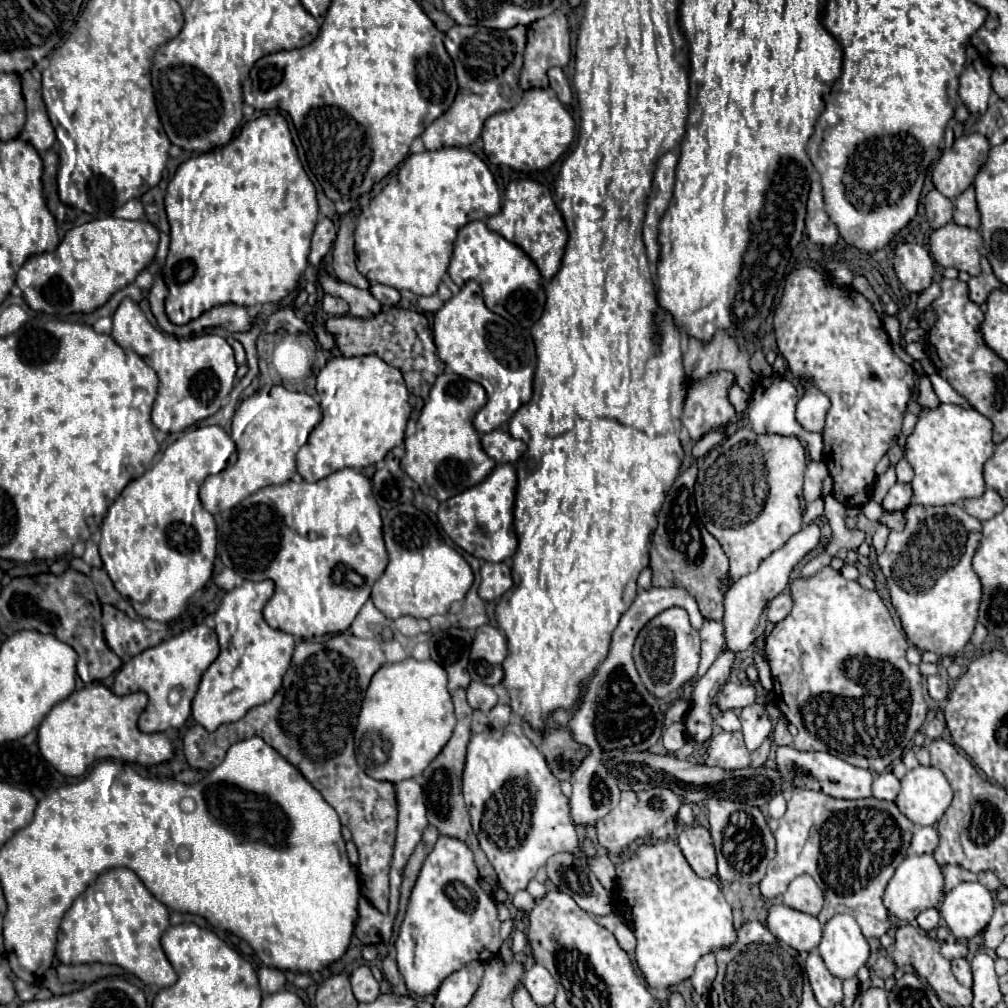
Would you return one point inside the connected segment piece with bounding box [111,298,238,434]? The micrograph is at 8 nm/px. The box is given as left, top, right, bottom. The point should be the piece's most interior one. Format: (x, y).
(196, 374)

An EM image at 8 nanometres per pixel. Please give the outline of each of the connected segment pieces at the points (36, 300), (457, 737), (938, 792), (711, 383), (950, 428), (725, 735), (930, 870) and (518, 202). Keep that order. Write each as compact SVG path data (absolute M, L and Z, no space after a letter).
M121 218L91 220L71 228L55 252L31 256L17 272L17 286L31 310L51 316L93 312L153 262L157 244L159 232L151 222Z
M457 688L453 692L453 702L455 702L455 714L457 714L457 726L453 730L453 736L445 744L445 748L439 752L439 756L423 772L423 778L425 778L423 790L425 790L425 796L427 796L427 820L441 834L447 834L447 836L453 836L453 838L459 838L459 840L467 842L467 846L475 852L475 862L477 862L481 878L487 880L487 882L493 882L495 880L495 870L493 870L487 856L481 852L481 848L477 844L475 832L471 828L471 816L469 816L467 804L465 804L463 794L461 794L461 776L463 776L463 768L465 768L465 750L467 750L467 744L469 744L469 738L471 738L469 724L471 724L473 708L469 708L463 688Z
M917 766L901 780L897 806L919 826L933 826L953 800L953 790L939 768Z
M711 372L709 376L691 382L687 386L687 396L685 396L685 406L681 414L681 424L687 428L691 440L699 440L703 434L715 430L715 428L727 428L739 420L737 410L729 402L729 388L735 384L735 376L731 372Z
M941 404L935 410L923 408L913 434L905 444L905 458L915 470L915 478L911 480L913 495L910 505L945 506L983 496L983 464L995 450L991 430L993 424L977 410L965 410L957 404Z
M719 732L711 736L703 762L725 770L747 768L751 762L751 752L745 748L741 732Z
M909 854L901 862L901 866L893 874L893 878L889 880L885 894L883 894L883 904L889 910L889 914L893 914L895 918L899 918L903 922L913 922L919 912L923 912L927 908L935 908L941 902L943 884L945 884L945 880L943 880L941 868L931 854L921 854L921 856Z
M527 178L509 182L507 192L505 192L503 210L497 216L487 218L485 224L493 232L501 234L505 240L521 246L529 254L529 258L537 264L545 280L551 280L555 276L555 272L561 266L563 250L567 244L567 228L565 228L561 212L557 210L551 198L551 190L547 186L541 186L539 182L533 182Z

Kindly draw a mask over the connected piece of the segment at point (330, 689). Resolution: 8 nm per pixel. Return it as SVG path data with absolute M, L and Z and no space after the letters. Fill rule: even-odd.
M351 632L335 634L325 642L301 642L283 678L285 684L273 700L251 708L239 722L223 724L215 732L207 732L203 726L195 724L187 730L183 748L191 768L213 770L223 762L231 744L251 736L263 738L321 792L325 802L339 814L341 824L351 830L359 850L357 870L361 894L385 914L389 902L389 864L397 826L395 788L391 782L369 778L357 764L353 752L353 732L363 694L371 676L383 664L385 654L381 642L357 638Z

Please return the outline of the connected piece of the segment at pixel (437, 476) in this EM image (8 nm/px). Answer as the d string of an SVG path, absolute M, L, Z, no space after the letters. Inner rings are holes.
M451 370L437 376L429 402L417 420L417 432L405 438L405 456L401 458L401 468L419 484L423 494L443 502L457 492L465 492L465 488L473 488L495 468L495 460L485 454L479 432L473 428L473 416L485 402L487 394L481 384L465 380Z

